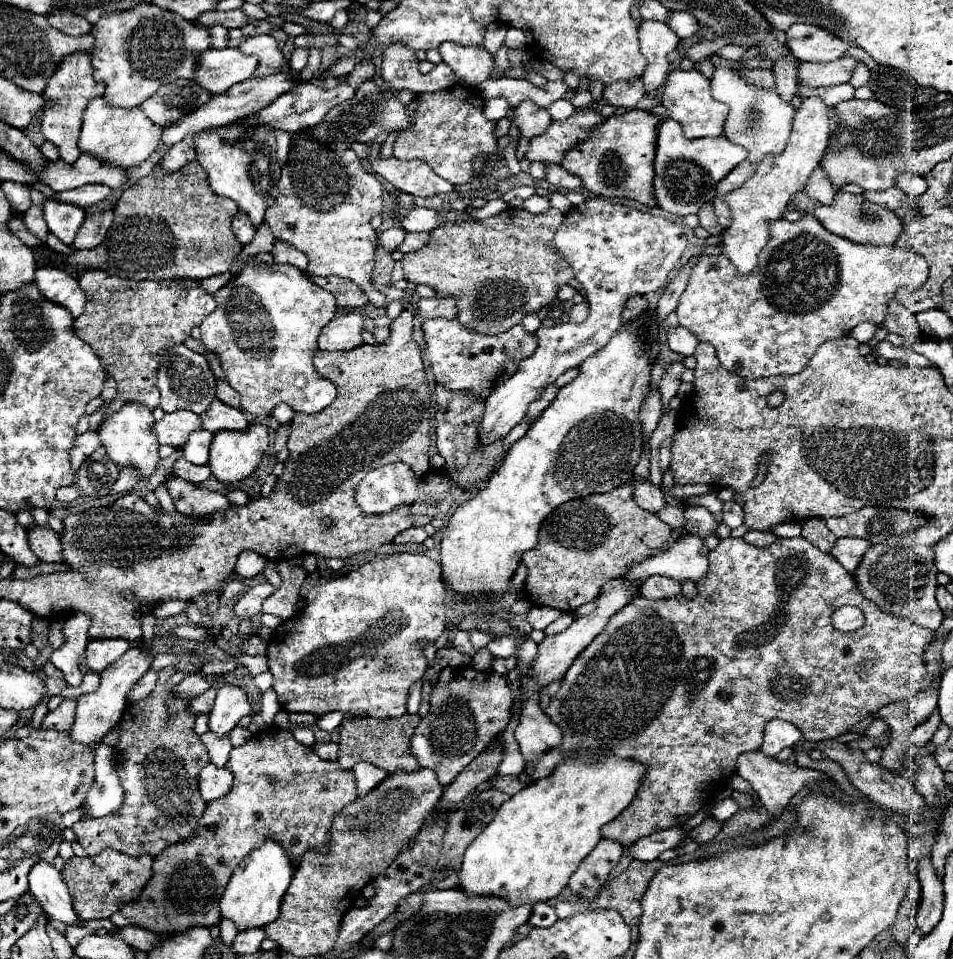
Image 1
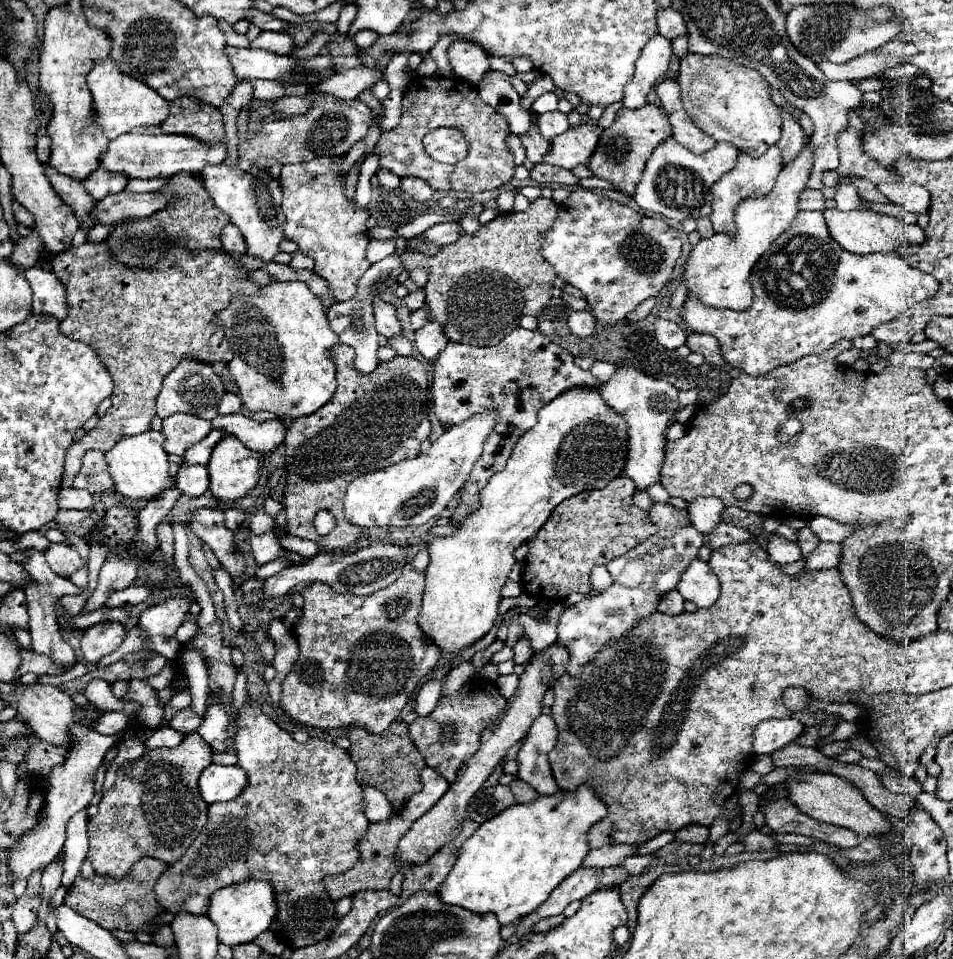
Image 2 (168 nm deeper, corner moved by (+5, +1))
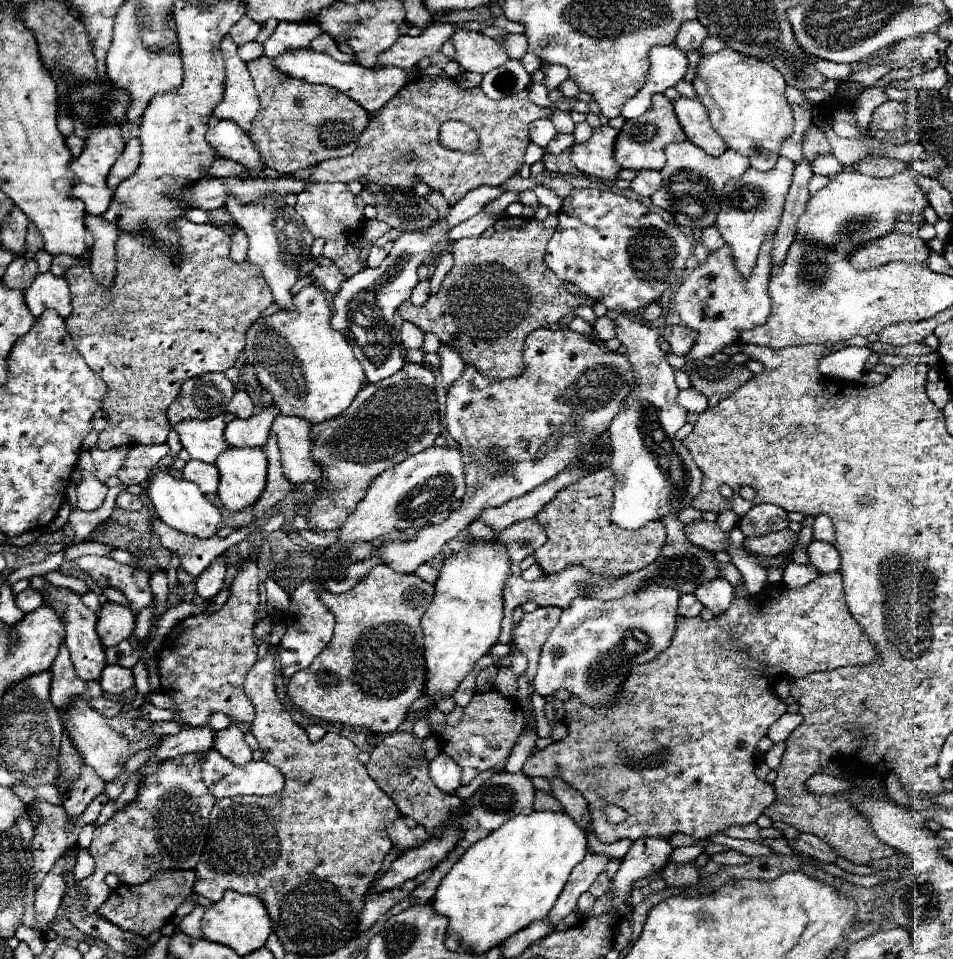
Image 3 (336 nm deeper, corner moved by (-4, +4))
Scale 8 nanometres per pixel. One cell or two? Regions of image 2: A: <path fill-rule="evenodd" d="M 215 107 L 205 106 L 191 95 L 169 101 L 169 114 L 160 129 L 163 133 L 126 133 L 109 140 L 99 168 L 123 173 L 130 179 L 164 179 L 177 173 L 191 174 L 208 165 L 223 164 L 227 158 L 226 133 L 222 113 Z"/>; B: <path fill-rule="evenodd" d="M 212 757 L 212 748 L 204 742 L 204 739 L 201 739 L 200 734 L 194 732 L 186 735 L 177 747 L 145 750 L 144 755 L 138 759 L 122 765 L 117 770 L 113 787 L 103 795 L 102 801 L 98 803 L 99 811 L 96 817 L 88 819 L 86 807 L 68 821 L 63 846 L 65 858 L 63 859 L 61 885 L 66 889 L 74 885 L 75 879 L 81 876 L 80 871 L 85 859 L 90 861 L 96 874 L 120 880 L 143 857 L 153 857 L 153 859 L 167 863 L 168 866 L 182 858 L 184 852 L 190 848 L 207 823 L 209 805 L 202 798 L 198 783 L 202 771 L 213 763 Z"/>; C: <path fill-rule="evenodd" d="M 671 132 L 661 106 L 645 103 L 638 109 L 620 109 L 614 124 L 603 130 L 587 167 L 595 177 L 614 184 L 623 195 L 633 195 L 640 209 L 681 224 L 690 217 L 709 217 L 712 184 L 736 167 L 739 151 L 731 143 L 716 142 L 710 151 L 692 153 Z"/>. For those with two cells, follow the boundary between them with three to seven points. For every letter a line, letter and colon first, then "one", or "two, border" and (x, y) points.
A: two, border (163, 133), (187, 134), (207, 143), (225, 142)
B: two, border (89, 819), (86, 824), (88, 839), (87, 858)
C: two, border (671, 136), (662, 140), (647, 158), (640, 180), (635, 186), (634, 195)

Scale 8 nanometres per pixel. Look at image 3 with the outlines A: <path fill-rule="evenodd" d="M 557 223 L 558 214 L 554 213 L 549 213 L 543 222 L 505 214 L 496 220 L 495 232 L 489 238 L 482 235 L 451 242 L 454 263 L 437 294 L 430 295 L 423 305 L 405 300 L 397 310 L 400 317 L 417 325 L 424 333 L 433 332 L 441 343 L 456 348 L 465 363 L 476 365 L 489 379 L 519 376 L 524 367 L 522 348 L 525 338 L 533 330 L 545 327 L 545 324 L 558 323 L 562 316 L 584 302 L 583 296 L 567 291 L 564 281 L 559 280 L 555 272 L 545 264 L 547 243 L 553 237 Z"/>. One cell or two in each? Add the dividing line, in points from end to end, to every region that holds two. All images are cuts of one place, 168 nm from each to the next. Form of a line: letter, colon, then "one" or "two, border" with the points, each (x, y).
A: one

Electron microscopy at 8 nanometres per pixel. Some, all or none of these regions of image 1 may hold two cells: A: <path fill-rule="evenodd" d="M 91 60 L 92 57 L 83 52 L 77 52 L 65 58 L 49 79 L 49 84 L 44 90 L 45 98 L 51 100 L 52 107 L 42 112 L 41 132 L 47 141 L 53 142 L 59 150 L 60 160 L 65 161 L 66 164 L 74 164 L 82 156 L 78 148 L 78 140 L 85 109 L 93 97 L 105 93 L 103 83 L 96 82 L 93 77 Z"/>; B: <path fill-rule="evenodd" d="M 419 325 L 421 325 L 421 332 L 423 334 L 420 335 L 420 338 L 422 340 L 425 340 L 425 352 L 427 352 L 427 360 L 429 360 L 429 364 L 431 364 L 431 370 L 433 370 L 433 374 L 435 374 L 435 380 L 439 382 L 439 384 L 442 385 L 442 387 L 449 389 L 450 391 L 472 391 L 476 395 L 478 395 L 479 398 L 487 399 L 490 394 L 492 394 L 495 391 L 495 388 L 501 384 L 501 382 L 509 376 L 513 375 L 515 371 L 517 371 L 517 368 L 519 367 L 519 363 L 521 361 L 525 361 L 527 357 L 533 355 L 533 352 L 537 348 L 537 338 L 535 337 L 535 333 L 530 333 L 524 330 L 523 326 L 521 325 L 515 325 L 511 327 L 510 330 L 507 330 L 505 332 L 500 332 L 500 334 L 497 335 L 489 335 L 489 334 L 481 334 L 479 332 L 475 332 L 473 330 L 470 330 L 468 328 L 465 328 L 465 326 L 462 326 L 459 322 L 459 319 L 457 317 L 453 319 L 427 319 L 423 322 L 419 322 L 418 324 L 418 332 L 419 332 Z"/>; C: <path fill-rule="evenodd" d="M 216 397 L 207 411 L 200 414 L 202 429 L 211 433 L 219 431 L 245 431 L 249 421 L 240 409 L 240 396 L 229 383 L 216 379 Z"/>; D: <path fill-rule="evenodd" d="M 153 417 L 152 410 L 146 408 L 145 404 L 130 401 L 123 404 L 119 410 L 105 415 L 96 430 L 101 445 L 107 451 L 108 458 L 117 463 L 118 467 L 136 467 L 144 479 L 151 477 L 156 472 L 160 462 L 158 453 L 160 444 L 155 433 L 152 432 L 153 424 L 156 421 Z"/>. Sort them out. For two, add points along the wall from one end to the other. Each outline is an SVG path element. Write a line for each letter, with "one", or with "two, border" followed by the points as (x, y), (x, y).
A: one
B: one
C: two, border (216, 398), (229, 406), (239, 408)
D: one

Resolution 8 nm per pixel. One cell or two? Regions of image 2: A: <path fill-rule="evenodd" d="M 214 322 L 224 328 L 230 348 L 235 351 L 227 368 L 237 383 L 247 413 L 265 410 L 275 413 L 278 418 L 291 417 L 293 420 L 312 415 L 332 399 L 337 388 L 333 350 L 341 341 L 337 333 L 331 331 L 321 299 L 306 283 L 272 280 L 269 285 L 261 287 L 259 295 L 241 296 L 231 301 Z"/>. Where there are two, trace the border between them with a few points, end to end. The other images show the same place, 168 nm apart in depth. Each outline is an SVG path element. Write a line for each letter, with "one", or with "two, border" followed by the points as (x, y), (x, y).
A: one

